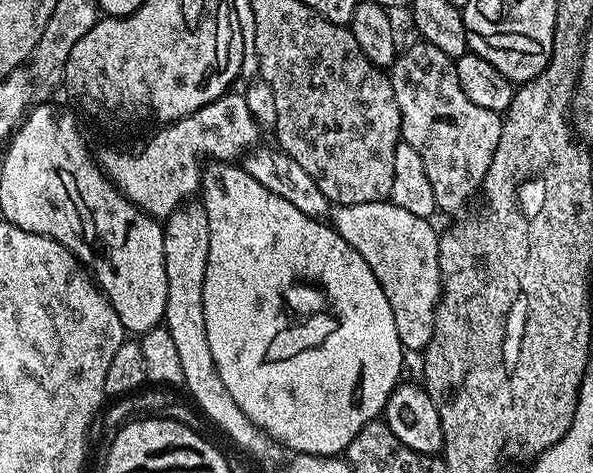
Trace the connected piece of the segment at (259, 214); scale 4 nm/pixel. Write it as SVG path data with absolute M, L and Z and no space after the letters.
M210 161L202 171L200 204L208 215L210 232L208 267L204 275L204 327L208 331L208 348L212 350L216 371L220 371L224 387L228 387L228 395L236 399L236 407L240 407L240 411L244 411L244 415L248 415L256 427L263 429L273 441L287 450L294 449L290 451L295 454L319 453L321 457L345 454L358 432L369 421L383 416L392 391L403 380L404 350L400 335L396 335L396 319L392 315L392 303L388 303L388 295L384 295L384 287L380 287L376 275L372 275L372 267L364 263L364 255L353 249L325 220L304 215L304 211L298 211L287 199L249 180L241 164Z

